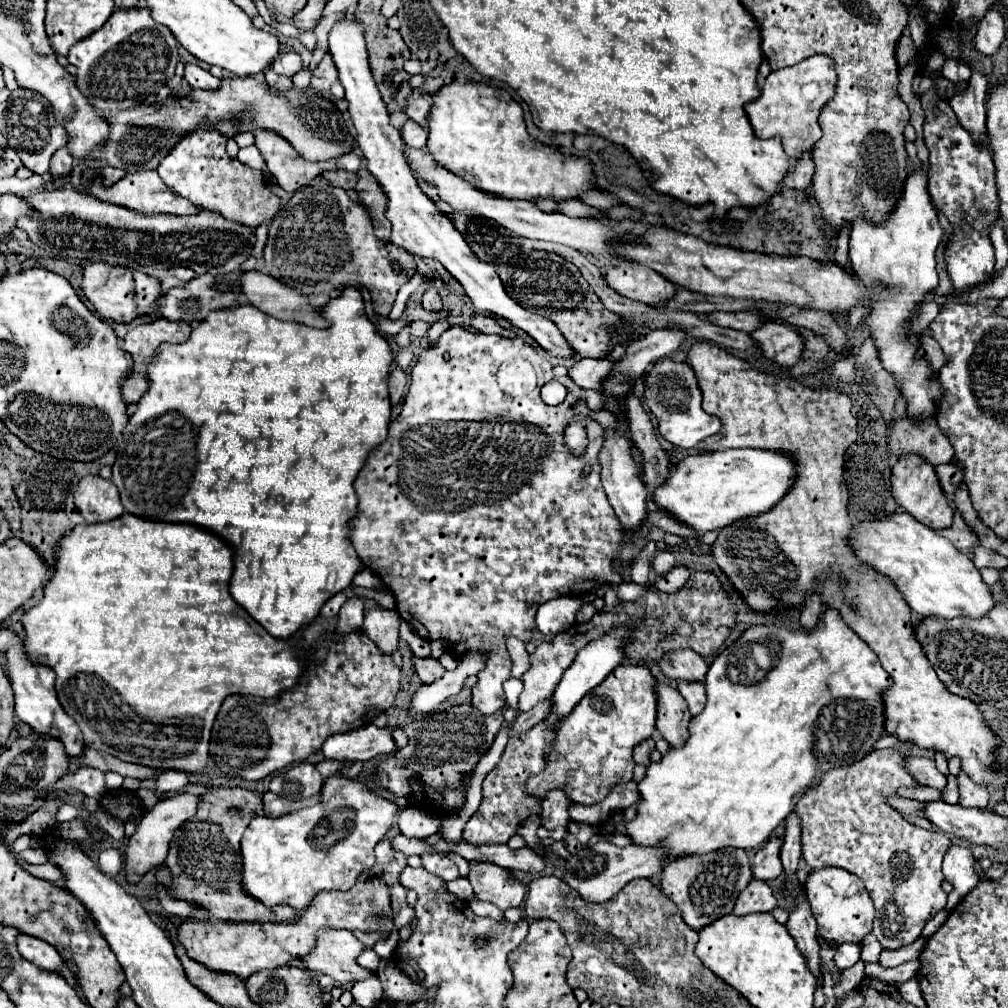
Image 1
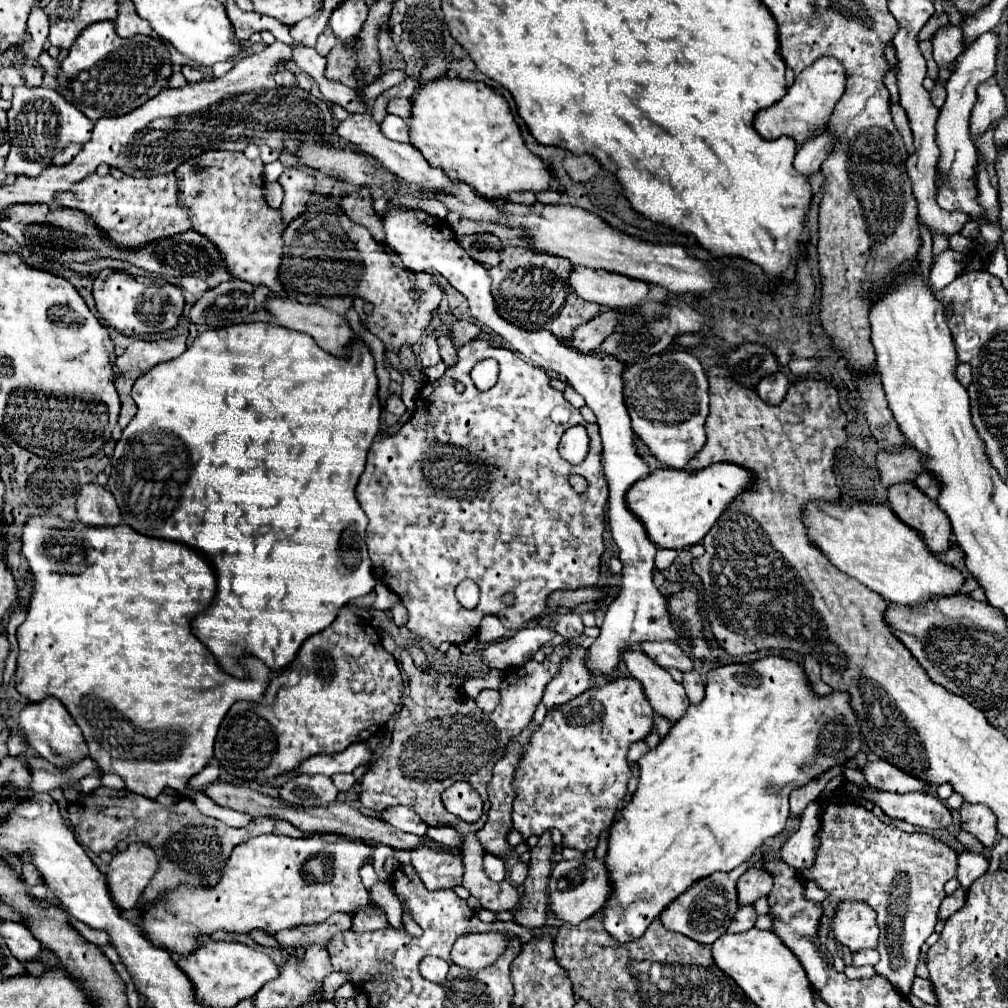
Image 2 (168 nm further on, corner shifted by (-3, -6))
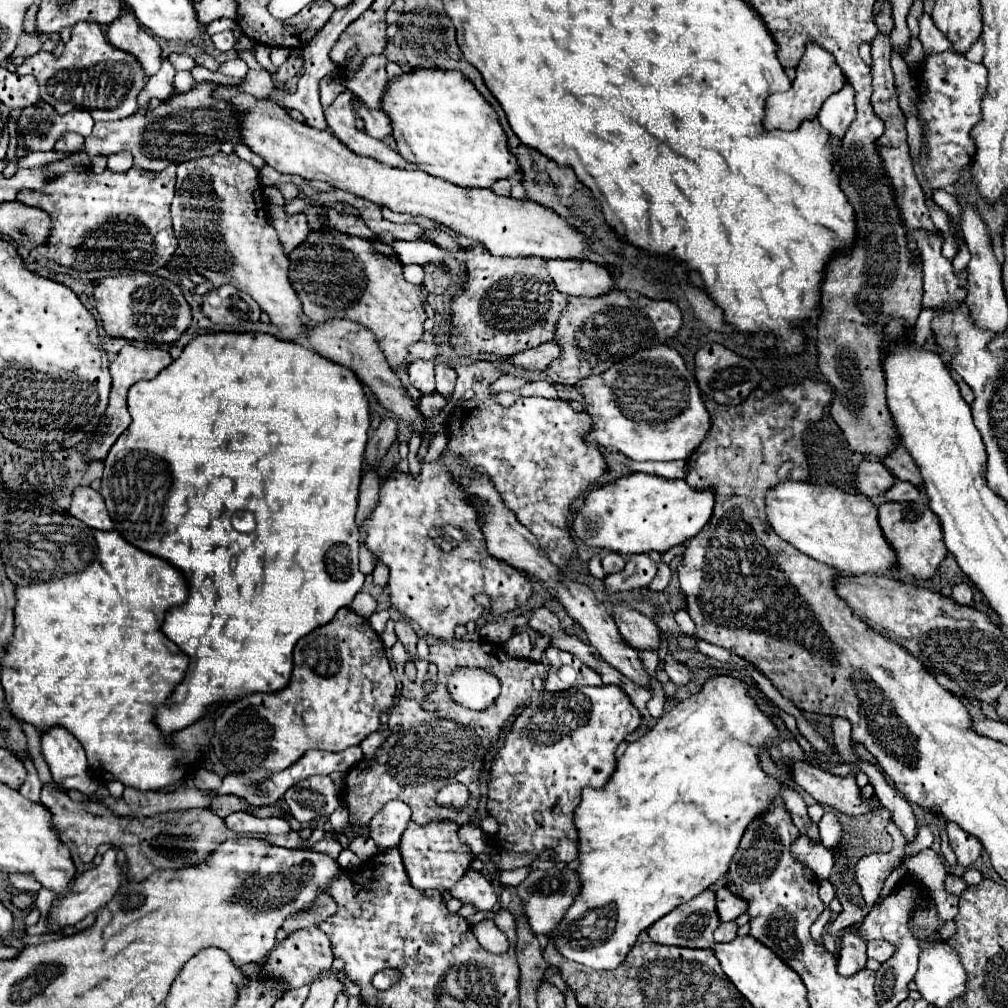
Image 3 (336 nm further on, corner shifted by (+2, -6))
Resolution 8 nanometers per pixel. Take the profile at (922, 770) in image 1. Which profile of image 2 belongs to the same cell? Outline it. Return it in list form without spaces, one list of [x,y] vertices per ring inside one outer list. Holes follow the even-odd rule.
[[[881,758],[871,760],[865,768],[865,778],[871,786],[879,788],[879,790],[887,790],[887,792],[927,792],[929,786],[927,782],[923,782],[921,778],[915,776],[907,776],[903,770],[897,770],[895,766],[891,766],[889,762],[883,762]]]

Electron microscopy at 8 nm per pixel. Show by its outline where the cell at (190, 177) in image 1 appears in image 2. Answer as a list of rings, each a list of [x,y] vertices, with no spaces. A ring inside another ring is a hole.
[[[213,151],[213,156],[205,156],[205,162],[209,162],[209,158],[214,157],[213,162],[211,164],[203,164],[203,160],[201,160],[201,164],[199,164],[199,160],[195,160],[197,164],[193,164],[193,162],[185,162],[185,164],[181,164],[177,170],[175,170],[175,178],[177,178],[177,186],[179,186],[179,204],[181,206],[185,206],[187,208],[187,212],[189,212],[189,218],[191,218],[191,222],[193,222],[193,230],[197,230],[197,232],[201,232],[203,236],[207,236],[219,250],[221,250],[221,254],[223,254],[223,260],[225,260],[225,264],[227,264],[227,268],[231,270],[231,274],[235,276],[235,278],[239,278],[239,280],[245,280],[245,282],[251,282],[251,284],[265,284],[265,286],[269,286],[271,290],[273,290],[273,294],[283,294],[283,286],[279,284],[279,280],[277,280],[277,270],[279,270],[279,260],[281,260],[281,254],[283,254],[283,240],[281,240],[281,232],[283,232],[283,228],[285,228],[285,222],[283,222],[283,218],[281,218],[281,214],[279,214],[279,210],[277,208],[271,208],[269,204],[267,204],[265,200],[265,196],[263,196],[262,188],[264,185],[263,177],[263,168],[264,164],[260,158],[256,158],[254,160],[249,160],[245,157],[243,152],[229,152],[229,151]]]

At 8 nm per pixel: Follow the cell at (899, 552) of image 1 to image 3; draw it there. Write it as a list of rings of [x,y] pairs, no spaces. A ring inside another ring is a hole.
[[[782,482],[766,492],[766,516],[778,536],[796,550],[846,574],[890,574],[894,550],[878,526],[878,510],[870,498],[848,494],[830,484]]]

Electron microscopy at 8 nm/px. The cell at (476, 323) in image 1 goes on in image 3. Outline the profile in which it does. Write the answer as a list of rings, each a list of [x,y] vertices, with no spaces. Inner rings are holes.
[[[426,332],[424,338],[422,338],[418,344],[410,346],[410,354],[406,356],[406,362],[404,362],[404,364],[410,366],[410,364],[416,362],[416,360],[432,360],[434,354],[436,354],[434,334],[432,334],[432,332]]]

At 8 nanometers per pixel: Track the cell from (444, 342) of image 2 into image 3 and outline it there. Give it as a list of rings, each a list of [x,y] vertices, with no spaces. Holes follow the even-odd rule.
[[[436,364],[436,390],[438,390],[438,394],[448,400],[454,392],[454,384],[456,384],[456,372],[450,366]]]

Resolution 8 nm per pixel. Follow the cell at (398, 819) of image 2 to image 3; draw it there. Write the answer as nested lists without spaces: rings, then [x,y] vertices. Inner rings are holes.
[[[388,802],[370,822],[370,838],[376,842],[378,850],[388,850],[398,846],[406,826],[410,822],[410,808],[404,802]]]

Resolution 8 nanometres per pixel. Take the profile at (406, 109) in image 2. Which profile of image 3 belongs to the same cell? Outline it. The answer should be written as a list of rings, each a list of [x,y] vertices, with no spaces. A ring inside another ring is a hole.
[[[382,54],[368,56],[362,60],[360,70],[348,78],[348,90],[362,98],[370,108],[380,108],[380,100],[388,84],[384,66],[386,58]]]

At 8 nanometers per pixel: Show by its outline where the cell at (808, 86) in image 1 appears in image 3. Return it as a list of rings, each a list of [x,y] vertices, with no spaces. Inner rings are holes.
[[[810,42],[810,46],[806,46],[802,56],[804,58],[796,66],[796,78],[792,82],[792,88],[788,92],[772,94],[766,100],[766,116],[764,116],[766,130],[794,130],[796,126],[800,126],[800,122],[808,118],[816,118],[824,100],[834,92],[838,92],[844,84],[844,74],[836,66],[836,60],[830,52]]]

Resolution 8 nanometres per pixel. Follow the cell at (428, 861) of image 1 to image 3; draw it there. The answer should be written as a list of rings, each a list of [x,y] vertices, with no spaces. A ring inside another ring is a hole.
[[[410,822],[402,840],[398,844],[402,862],[406,866],[406,874],[410,884],[418,890],[434,888],[438,892],[448,892],[468,870],[472,862],[470,848],[458,838],[458,824],[456,822],[430,822],[430,826],[418,826]]]

